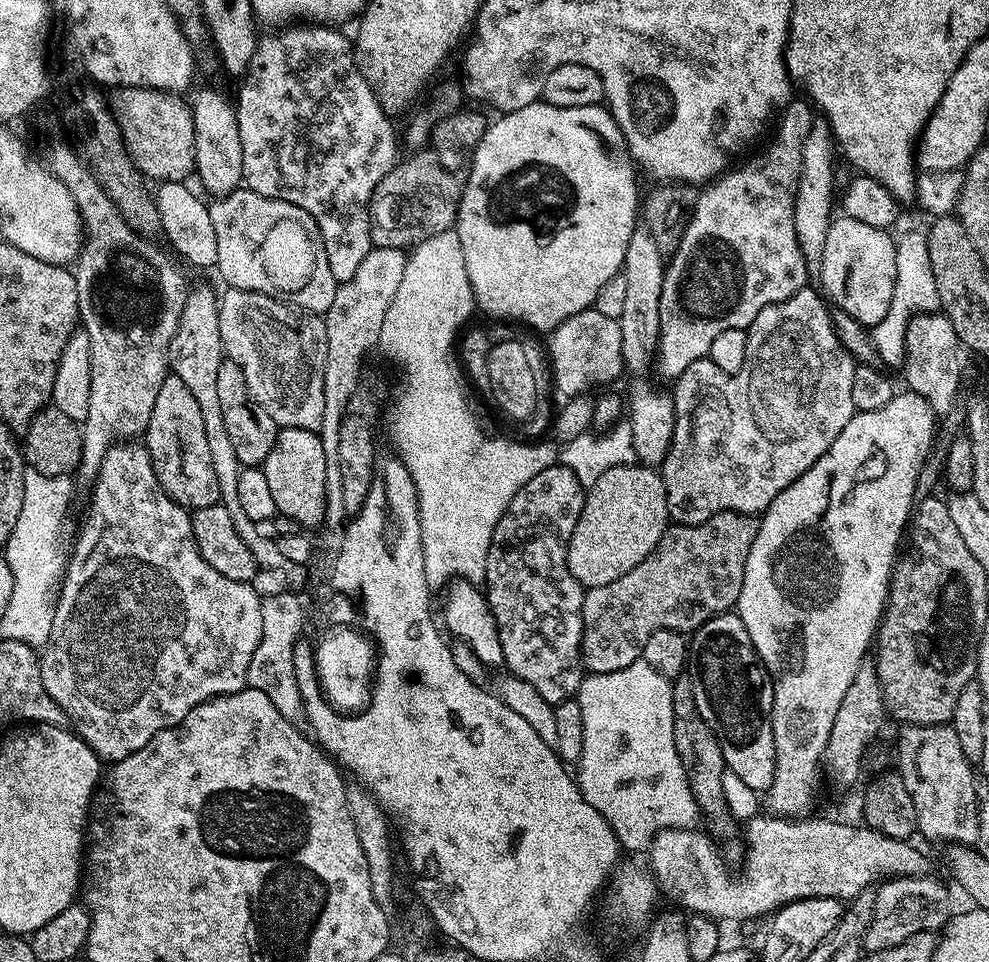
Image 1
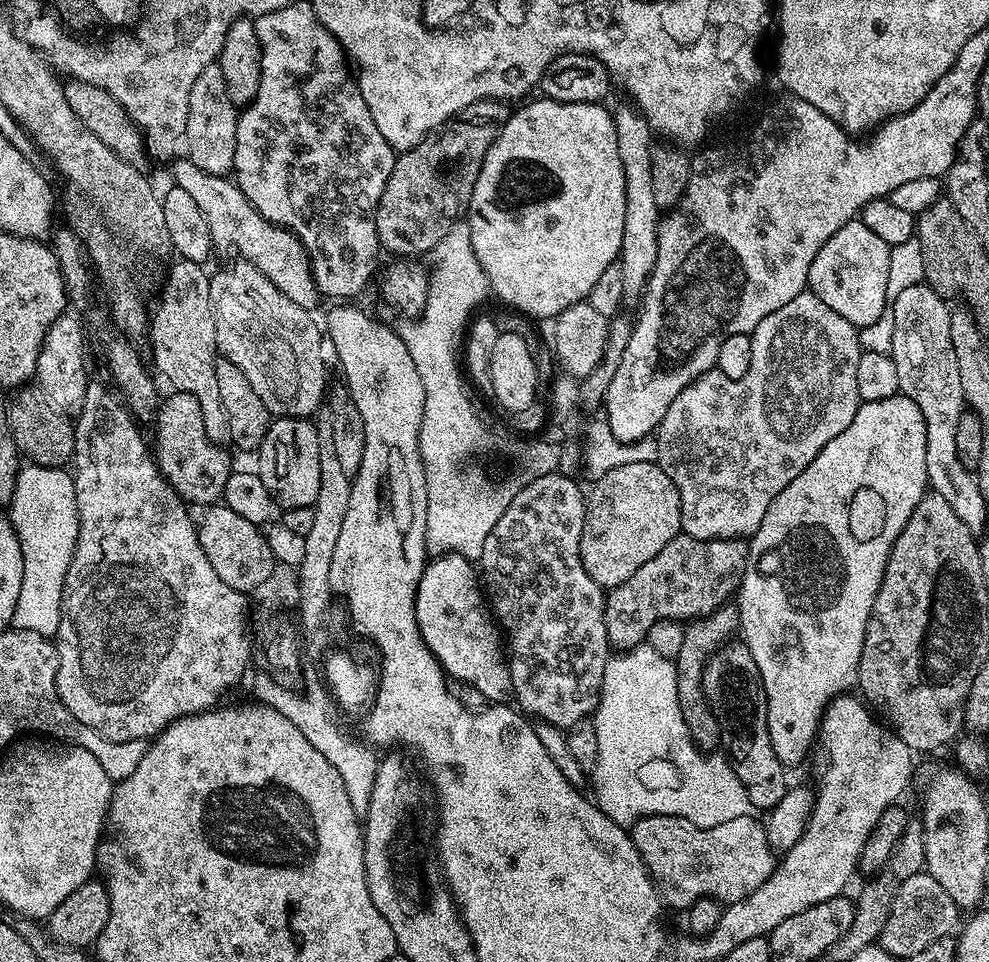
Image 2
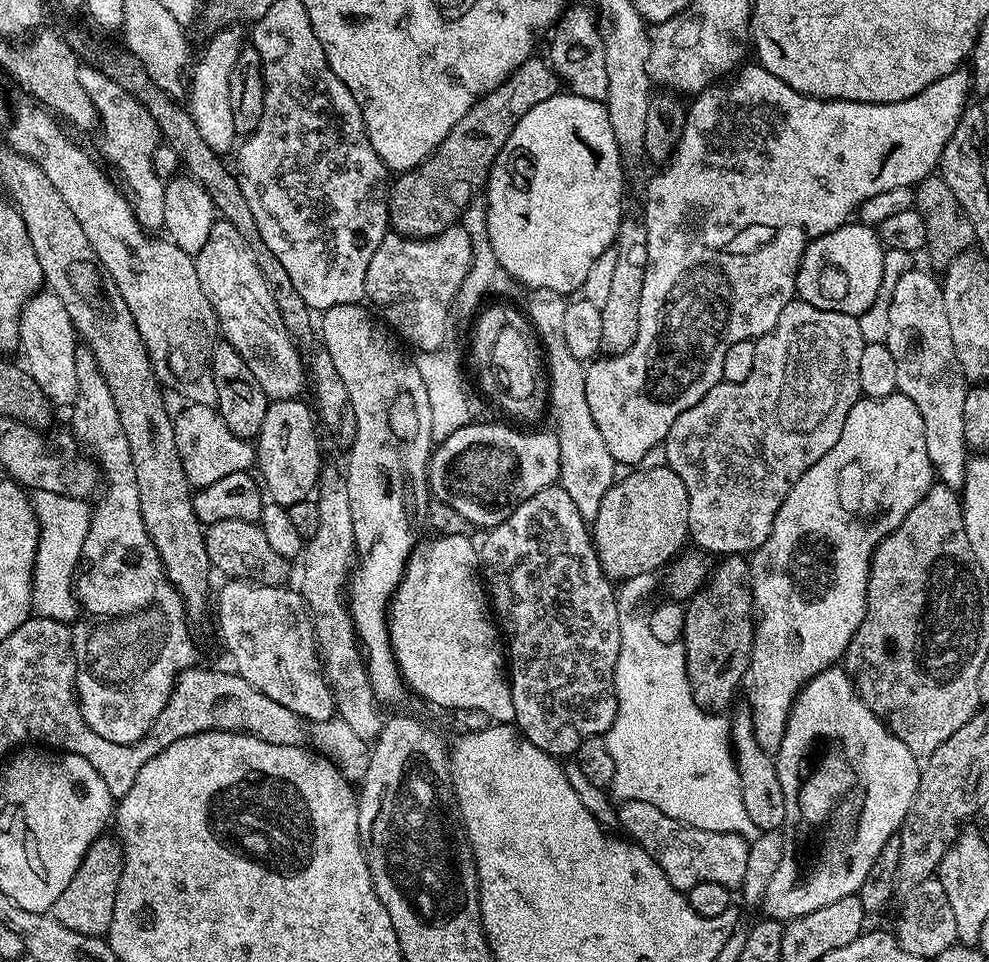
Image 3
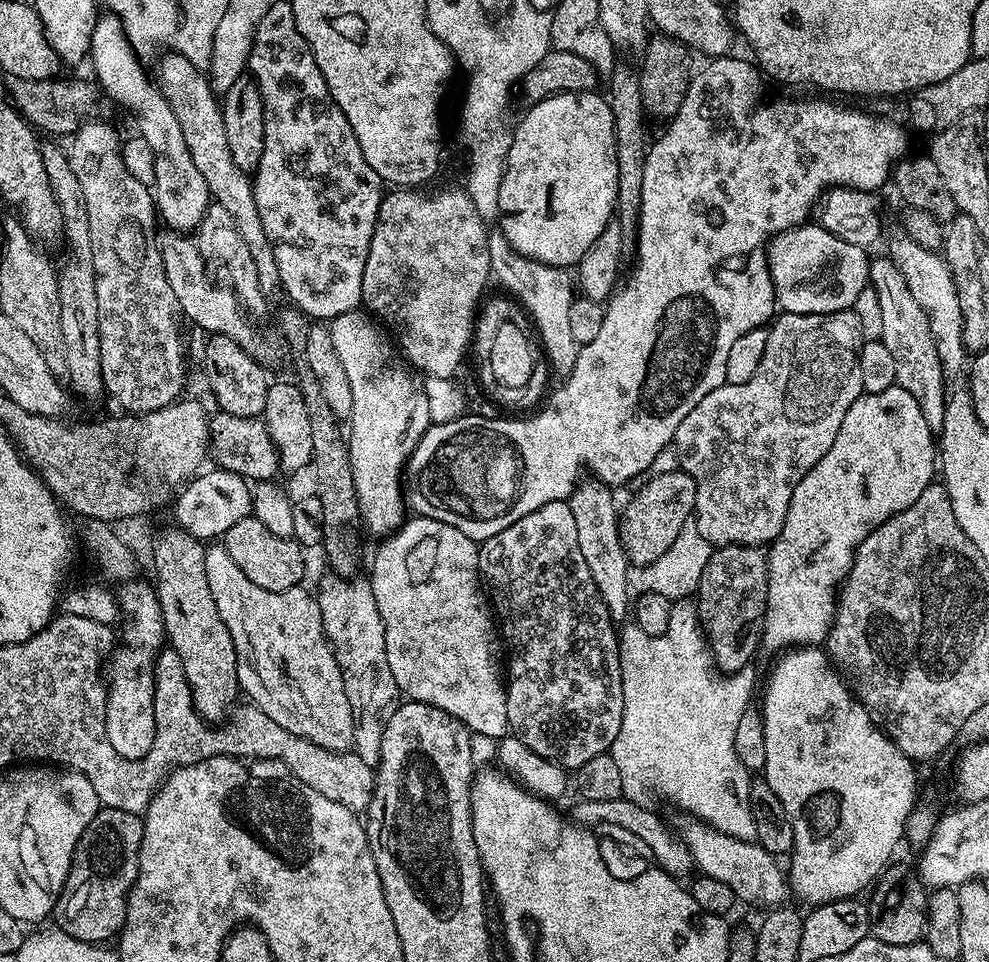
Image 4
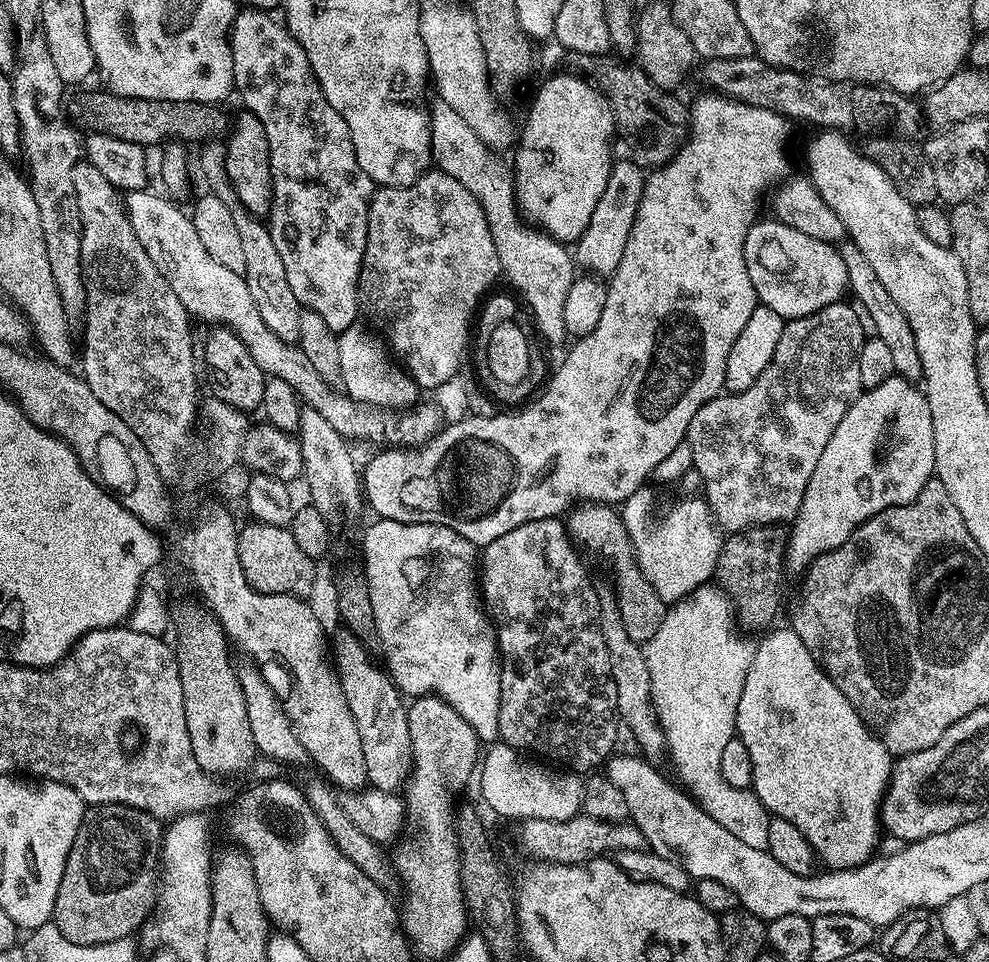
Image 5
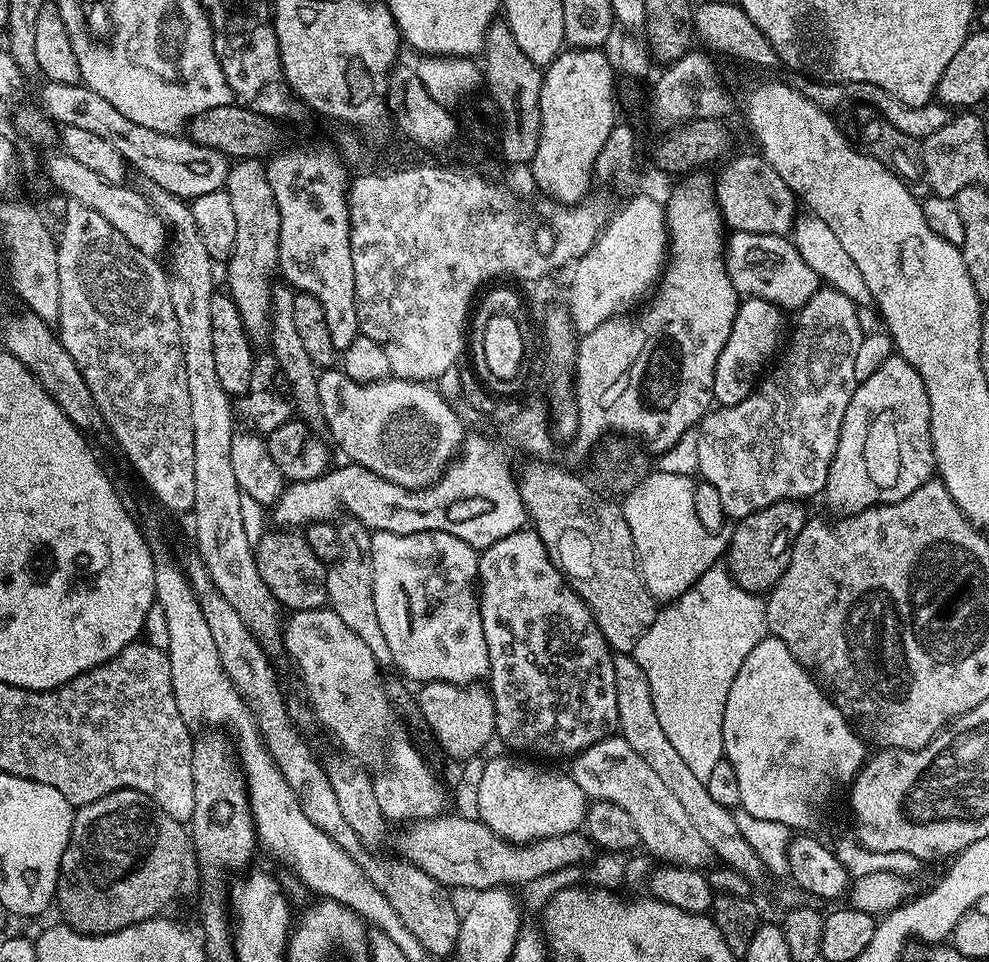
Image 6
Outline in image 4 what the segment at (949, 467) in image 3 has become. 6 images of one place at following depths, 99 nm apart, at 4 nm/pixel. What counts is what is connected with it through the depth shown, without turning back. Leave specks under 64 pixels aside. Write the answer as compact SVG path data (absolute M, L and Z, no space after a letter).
M873 259L871 261L870 280L875 287L879 305L882 308L883 342L886 350L890 350L890 354L894 358L894 366L898 370L896 384L907 390L910 394L914 394L915 400L918 401L918 406L922 406L922 414L926 414L926 422L933 430L939 430L944 427L944 415L946 414L948 396L946 395L946 388L944 392L946 377L944 375L944 367L940 361L940 355L936 349L936 339L930 330L928 316L922 310L922 306L918 306L918 298L914 298L910 286L906 286L906 282L902 278L898 266L894 266L891 259L883 259Z

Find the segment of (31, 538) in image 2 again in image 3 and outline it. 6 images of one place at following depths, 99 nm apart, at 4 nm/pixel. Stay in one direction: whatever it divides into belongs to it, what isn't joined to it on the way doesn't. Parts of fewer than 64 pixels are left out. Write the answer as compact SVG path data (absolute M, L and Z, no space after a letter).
M33 491L30 499L40 527L32 571L32 612L42 618L71 625L82 612L82 605L74 591L74 581L80 564L82 542L86 542L86 534L90 530L92 508L88 500L70 498L66 494Z

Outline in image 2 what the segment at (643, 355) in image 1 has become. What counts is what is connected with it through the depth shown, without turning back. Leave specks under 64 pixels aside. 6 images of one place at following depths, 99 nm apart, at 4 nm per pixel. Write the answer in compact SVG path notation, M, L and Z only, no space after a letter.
M628 102L612 112L612 121L614 134L618 134L618 156L622 158L626 178L626 222L622 226L622 246L618 257L622 270L622 290L625 301L639 301L658 258L658 230L662 219L662 205L654 202L654 174L650 170L654 133L639 108Z

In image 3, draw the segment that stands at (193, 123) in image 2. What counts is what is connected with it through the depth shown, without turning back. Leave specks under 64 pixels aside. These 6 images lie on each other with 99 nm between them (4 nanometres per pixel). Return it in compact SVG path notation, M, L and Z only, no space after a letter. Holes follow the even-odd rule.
M224 26L208 40L200 61L190 68L190 79L186 84L186 109L198 126L206 146L218 154L231 153L238 140L234 130L234 118L230 111L230 74L234 71L234 62L238 62L238 54L246 46L246 32L240 26ZM233 143L233 144L232 144Z

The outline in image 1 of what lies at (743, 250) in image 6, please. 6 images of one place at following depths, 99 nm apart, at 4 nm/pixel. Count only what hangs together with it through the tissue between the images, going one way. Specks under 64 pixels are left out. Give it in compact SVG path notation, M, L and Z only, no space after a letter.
M837 215L826 234L826 246L818 266L823 295L859 324L873 326L881 322L894 298L895 246L891 231L866 226L866 222L858 222L858 218Z

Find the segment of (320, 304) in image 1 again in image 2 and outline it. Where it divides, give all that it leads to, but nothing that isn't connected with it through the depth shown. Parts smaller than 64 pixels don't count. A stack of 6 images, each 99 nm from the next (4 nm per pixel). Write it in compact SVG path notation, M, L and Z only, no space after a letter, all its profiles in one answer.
M176 158L171 164L171 183L194 198L198 210L202 210L202 218L206 218L213 245L220 249L233 244L240 251L239 255L266 274L266 278L270 278L270 282L274 282L276 289L290 298L290 302L309 310L315 309L316 300L319 301L321 295L312 277L312 261L308 259L304 243L287 228L262 218L262 214L254 210L246 194L242 194L242 190L231 179L206 174L206 170L198 170L198 166L194 166L189 159Z

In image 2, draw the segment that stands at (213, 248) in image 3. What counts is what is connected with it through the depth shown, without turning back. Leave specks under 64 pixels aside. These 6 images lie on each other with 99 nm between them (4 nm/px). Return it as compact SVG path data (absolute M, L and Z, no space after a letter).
M237 259L237 264L233 266L229 272L212 272L209 282L209 296L212 303L214 316L214 329L217 331L216 351L221 357L230 362L234 362L234 366L238 366L238 370L242 370L242 374L246 374L246 378L250 378L250 386L254 386L254 394L258 394L258 398L262 398L262 402L266 406L266 410L273 417L282 416L299 416L308 418L317 411L316 407L323 405L326 400L326 389L329 387L328 380L328 364L324 361L324 348L326 352L326 336L318 325L312 321L313 313L309 309L298 306L294 302L290 302L290 298L282 295L274 286L274 282L270 282L270 278L266 278L266 274L262 274L252 263L246 259Z

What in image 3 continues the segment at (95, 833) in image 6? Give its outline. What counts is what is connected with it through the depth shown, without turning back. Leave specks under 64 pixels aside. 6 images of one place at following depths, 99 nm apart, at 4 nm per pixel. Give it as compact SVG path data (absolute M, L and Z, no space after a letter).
M115 835L99 836L86 850L74 878L70 878L70 886L58 894L58 902L50 909L50 915L66 930L78 930L78 934L104 936L110 922L114 918L114 898L120 889L122 866L124 865L124 851L119 839Z

